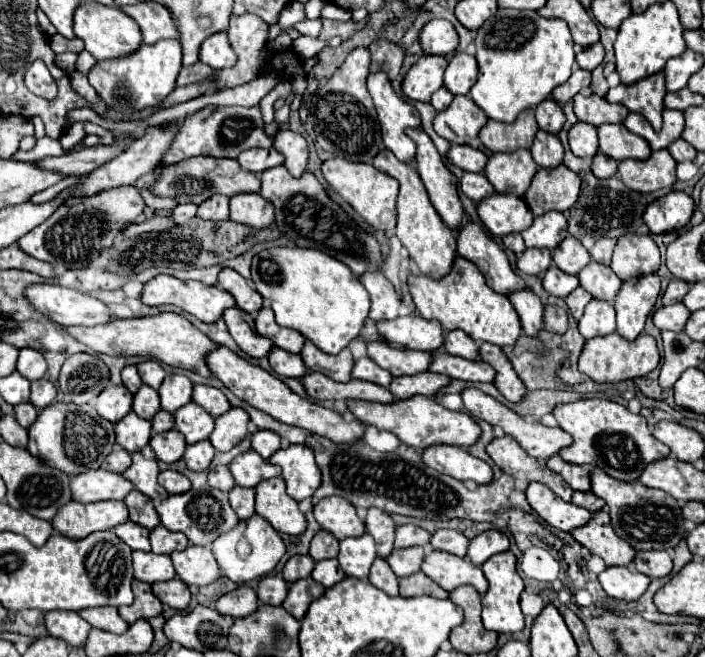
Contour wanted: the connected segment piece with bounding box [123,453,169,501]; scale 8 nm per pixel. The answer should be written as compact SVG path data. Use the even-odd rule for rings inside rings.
M133 453L133 463L123 473L123 477L129 479L135 485L135 489L139 489L143 495L151 497L153 501L163 501L169 493L157 483L157 475L157 461L145 459L141 453Z

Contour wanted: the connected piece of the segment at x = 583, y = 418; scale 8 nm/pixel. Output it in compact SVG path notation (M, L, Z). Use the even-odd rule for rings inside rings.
M595 397L559 405L553 415L557 417L559 427L573 437L573 445L569 449L563 449L559 455L573 465L599 467L617 481L637 481L649 463L665 459L671 453L667 445L661 445L657 439L653 439L645 417L635 415L627 407L609 399Z

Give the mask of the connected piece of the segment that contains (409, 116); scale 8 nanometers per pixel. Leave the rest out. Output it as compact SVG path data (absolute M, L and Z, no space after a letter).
M385 73L369 75L367 89L373 97L373 105L377 109L377 119L381 125L383 143L401 163L415 161L415 143L405 135L405 129L419 129L421 117L417 117L417 109L413 105L399 99L391 87L391 81Z

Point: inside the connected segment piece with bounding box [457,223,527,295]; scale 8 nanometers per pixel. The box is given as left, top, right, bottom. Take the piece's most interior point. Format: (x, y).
(472, 244)

